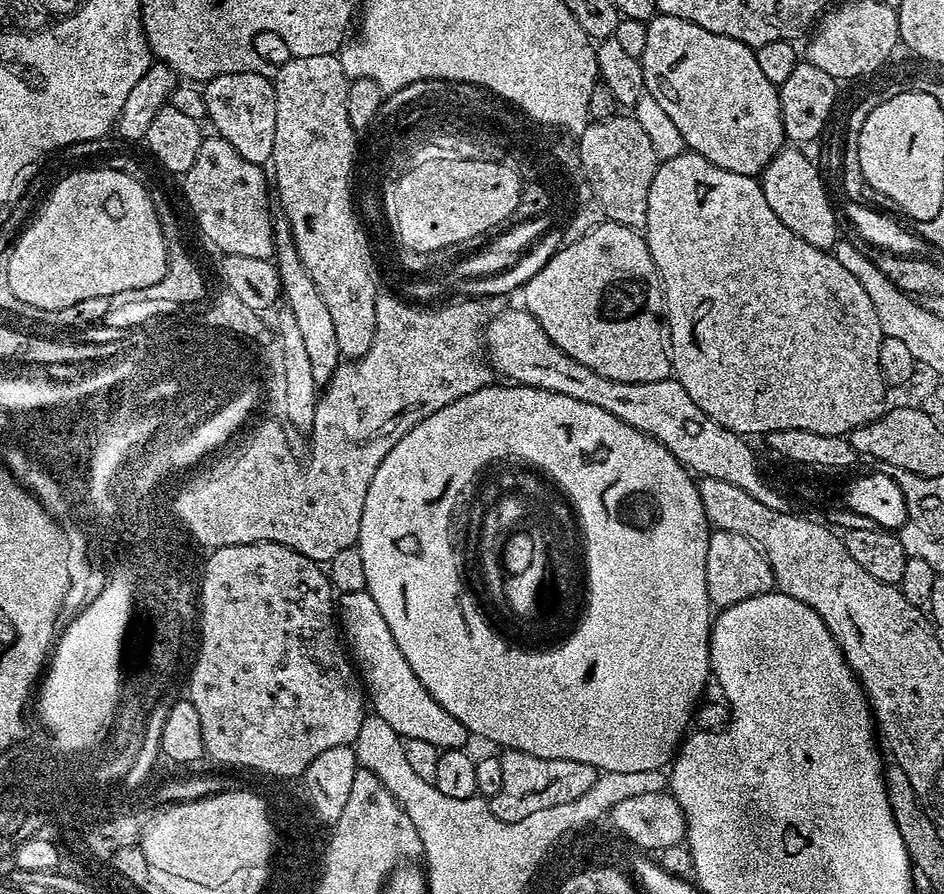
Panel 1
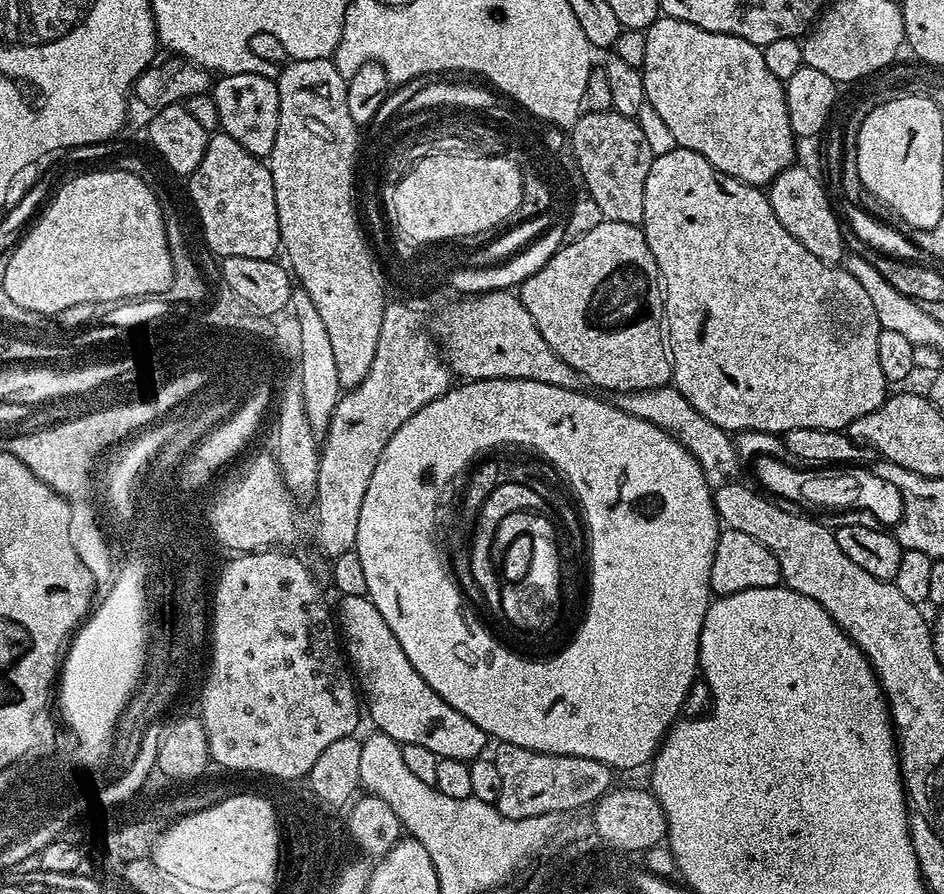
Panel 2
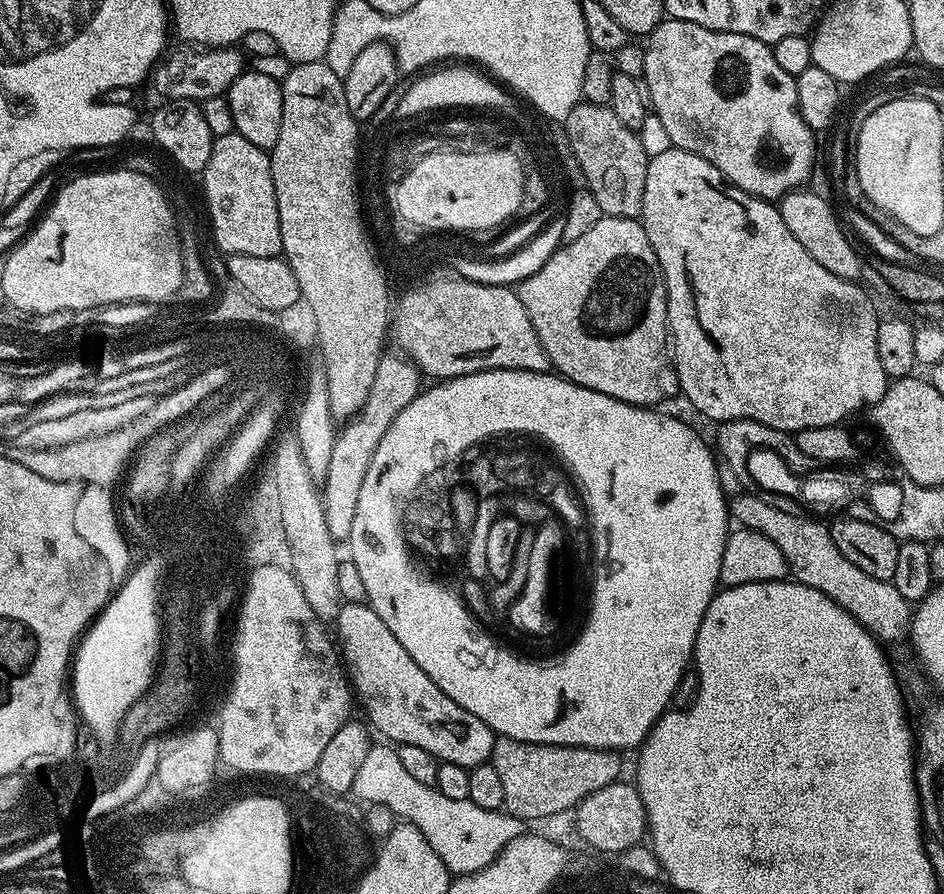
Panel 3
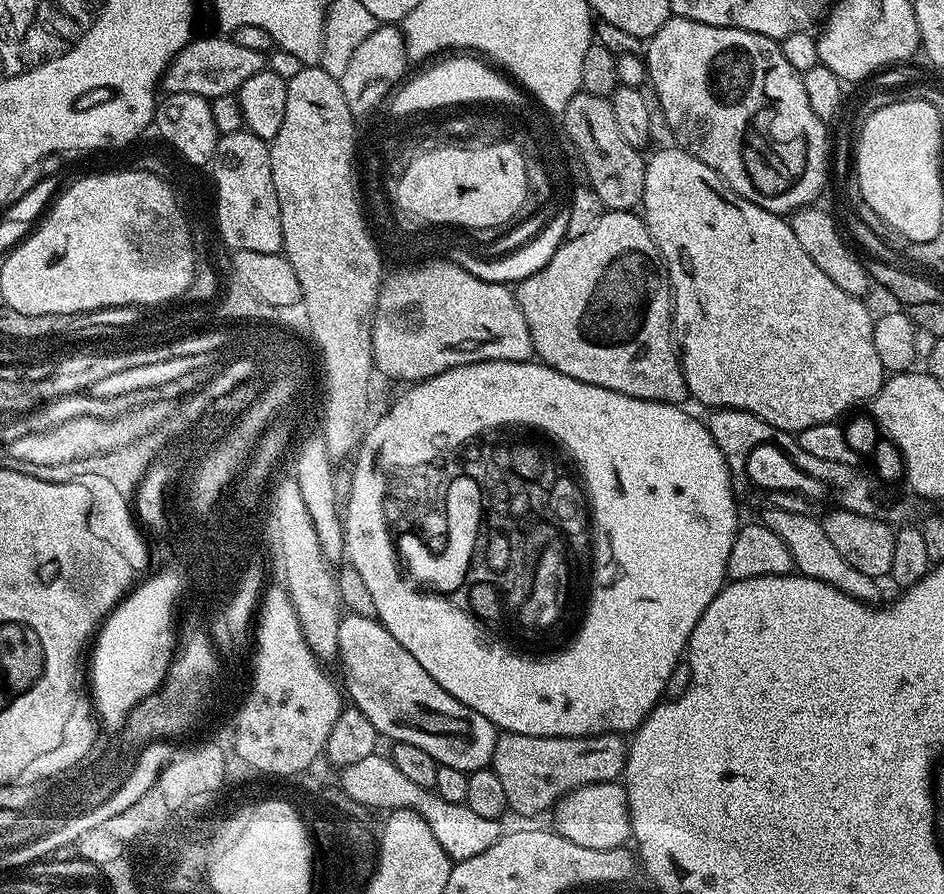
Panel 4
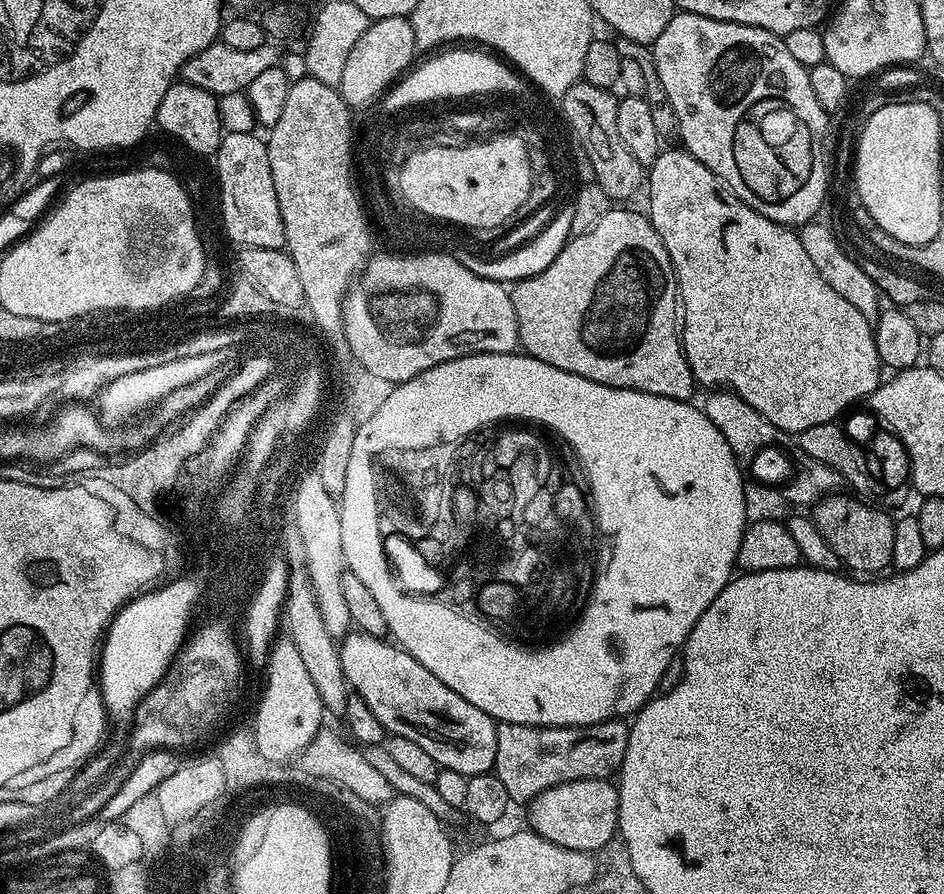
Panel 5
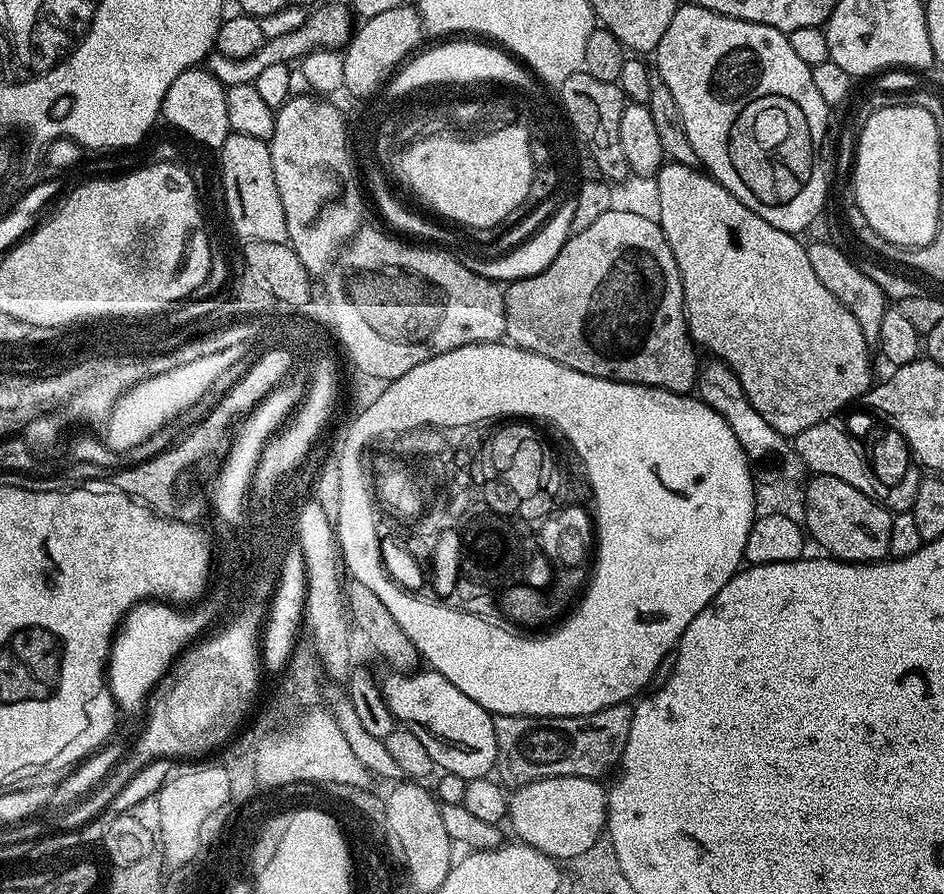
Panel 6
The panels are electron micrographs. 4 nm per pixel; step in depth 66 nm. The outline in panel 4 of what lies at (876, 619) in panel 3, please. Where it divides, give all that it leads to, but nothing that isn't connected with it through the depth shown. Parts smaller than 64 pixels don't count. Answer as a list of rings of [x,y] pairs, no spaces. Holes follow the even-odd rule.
[[[773,506],[767,508],[762,516],[762,522],[767,528],[774,530],[774,534],[778,534],[778,538],[782,538],[782,542],[786,542],[786,550],[790,550],[793,569],[799,575],[809,576],[818,582],[826,582],[830,586],[842,590],[848,596],[853,596],[855,600],[879,601],[876,600],[880,596],[880,588],[876,585],[879,583],[873,577],[862,574],[862,570],[854,570],[854,566],[850,566],[850,562],[846,562],[846,558],[842,558],[842,554],[838,554],[838,550],[832,545],[830,538],[826,538],[826,530],[819,519],[815,520],[814,515],[809,513],[795,513]]]

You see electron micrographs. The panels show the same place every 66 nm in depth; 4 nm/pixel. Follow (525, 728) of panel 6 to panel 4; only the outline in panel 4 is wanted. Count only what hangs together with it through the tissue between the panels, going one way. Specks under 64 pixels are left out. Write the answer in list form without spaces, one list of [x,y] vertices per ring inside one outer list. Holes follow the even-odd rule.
[[[500,732],[496,737],[490,766],[506,789],[509,809],[520,816],[540,816],[544,811],[555,809],[563,796],[587,784],[610,784],[619,781],[628,761],[629,741],[618,732],[603,732],[597,736],[531,736]]]

